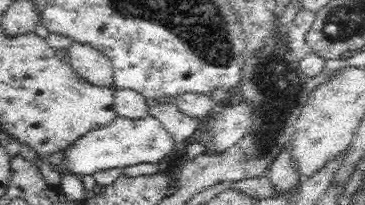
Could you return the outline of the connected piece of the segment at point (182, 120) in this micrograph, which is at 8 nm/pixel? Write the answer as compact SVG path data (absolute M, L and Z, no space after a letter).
M177 102L147 105L147 113L159 120L159 123L174 137L175 142L183 142L195 132L198 125L197 119L185 115Z

